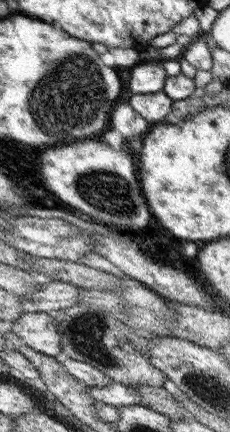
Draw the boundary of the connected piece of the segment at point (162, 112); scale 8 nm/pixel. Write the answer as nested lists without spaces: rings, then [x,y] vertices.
[[[162,91],[150,94],[132,94],[128,99],[130,106],[147,122],[149,126],[167,123],[166,117],[171,109],[171,102]]]

